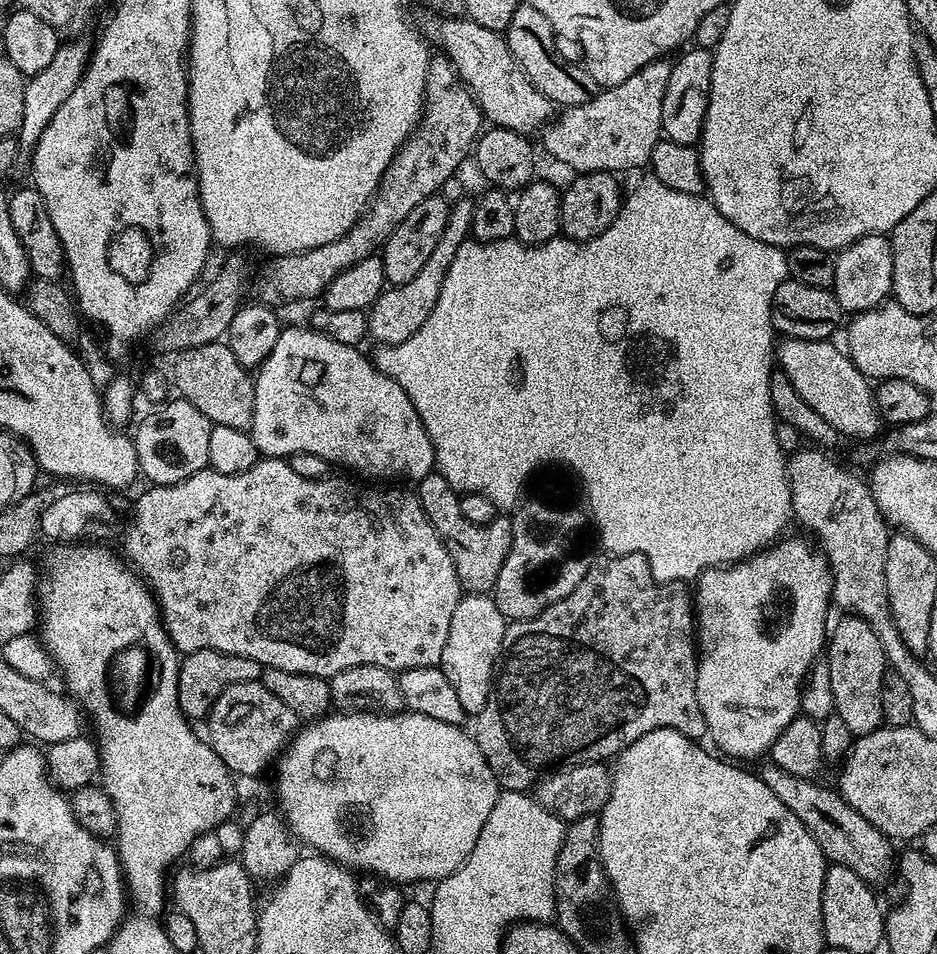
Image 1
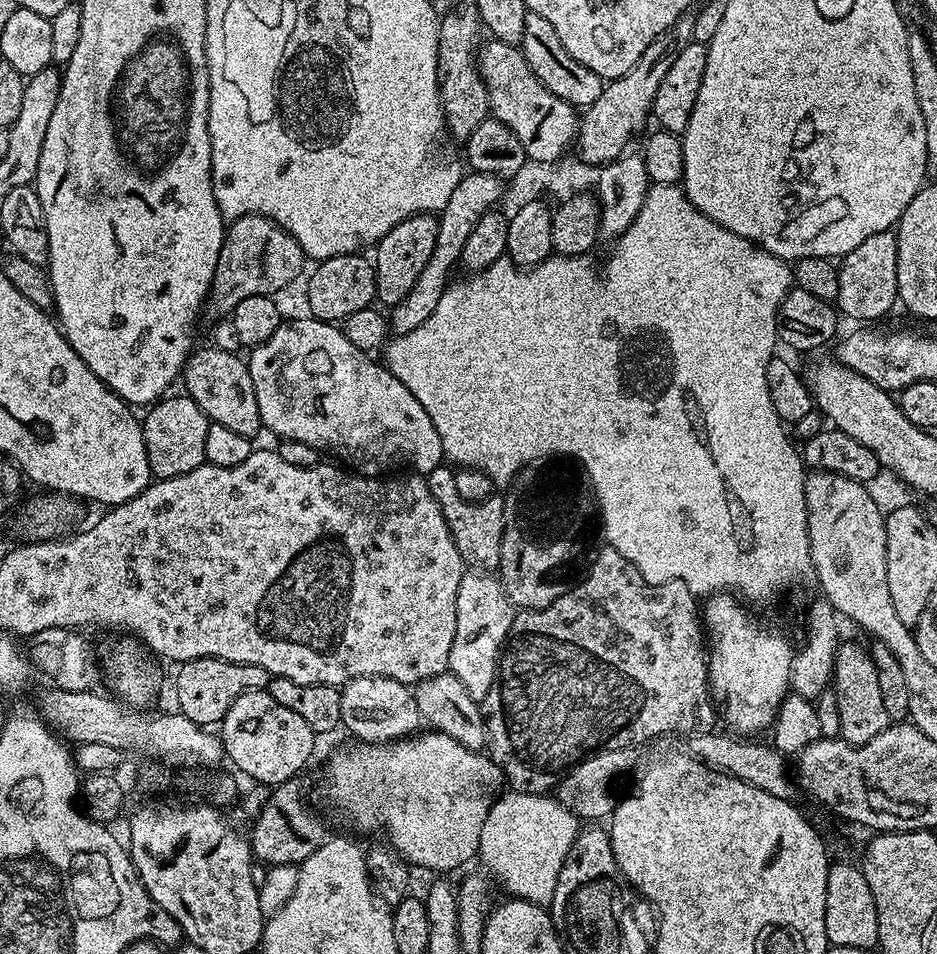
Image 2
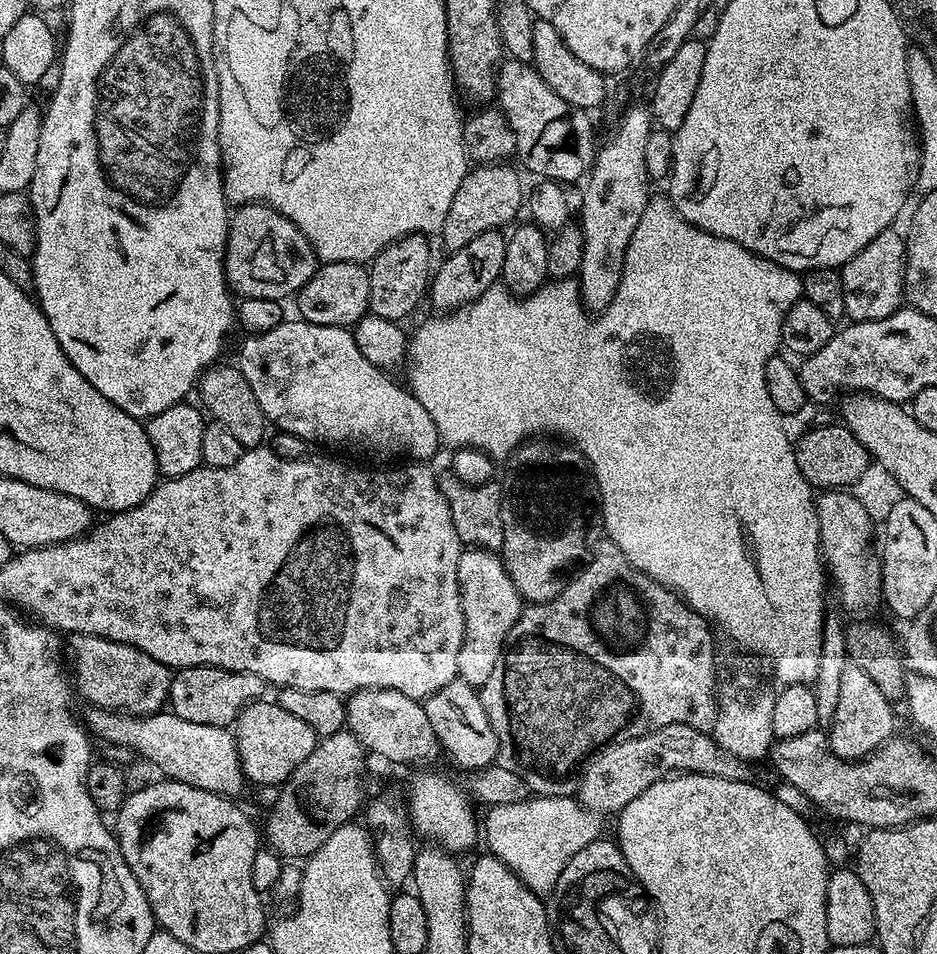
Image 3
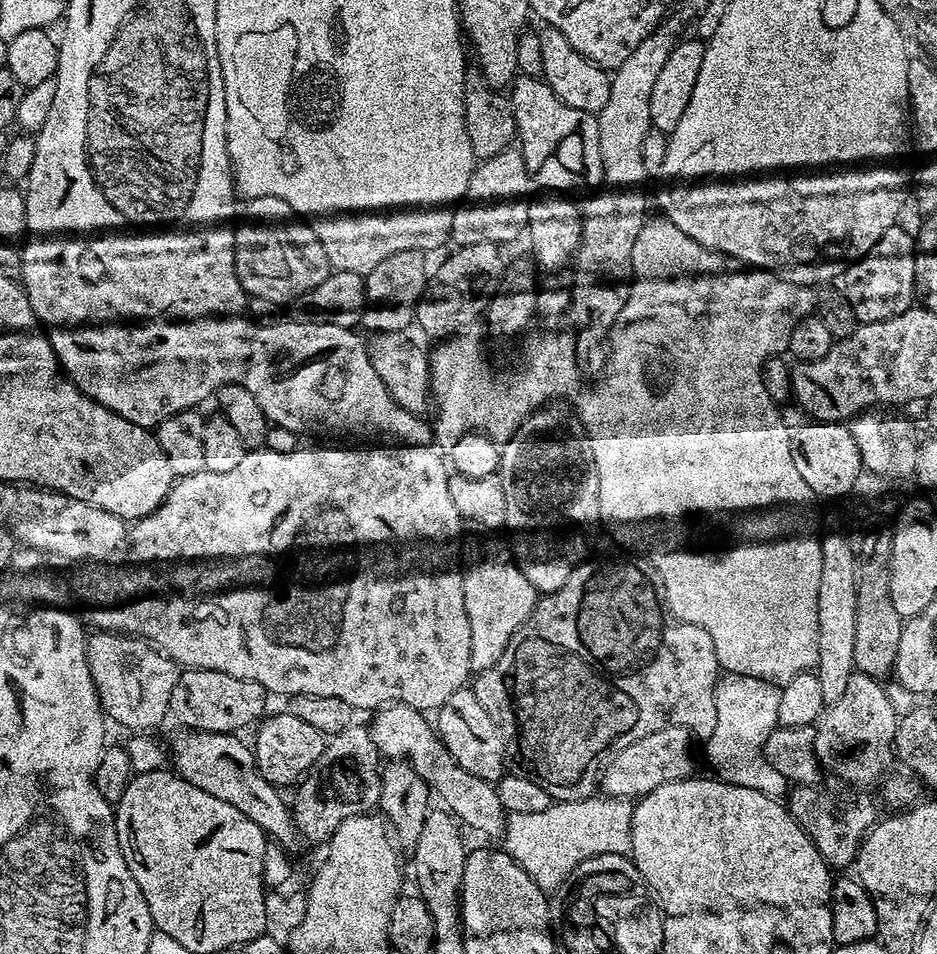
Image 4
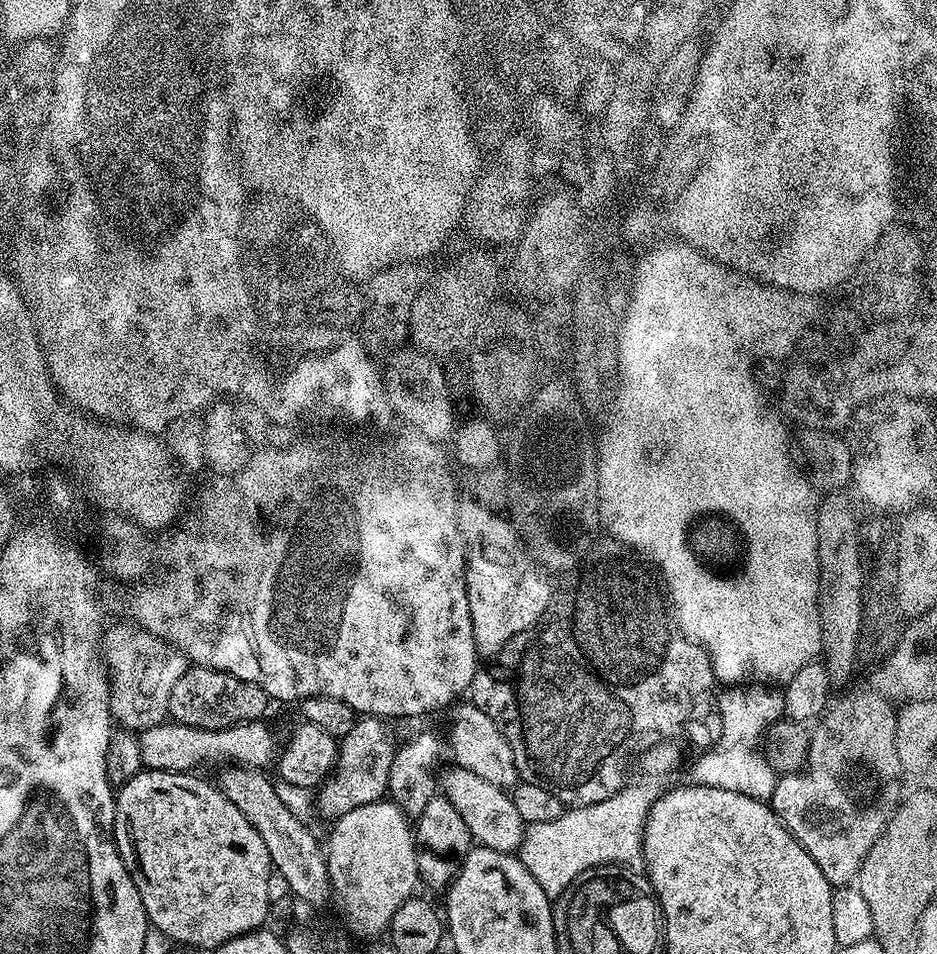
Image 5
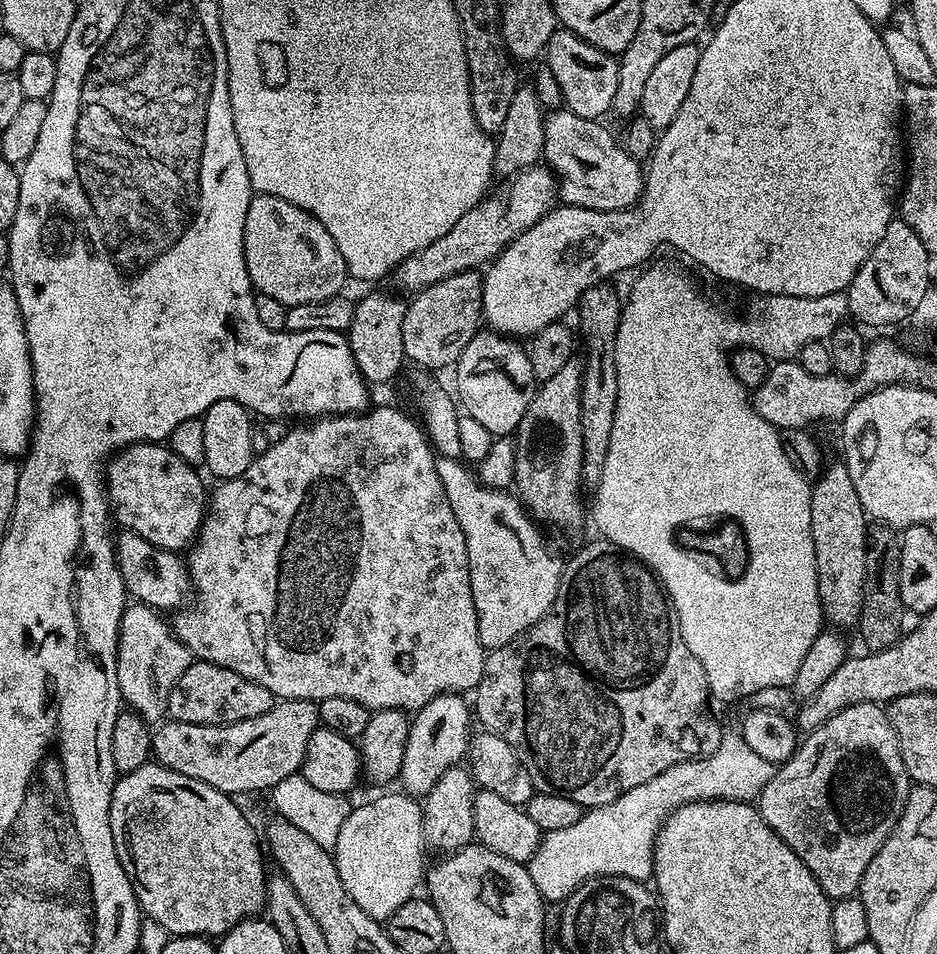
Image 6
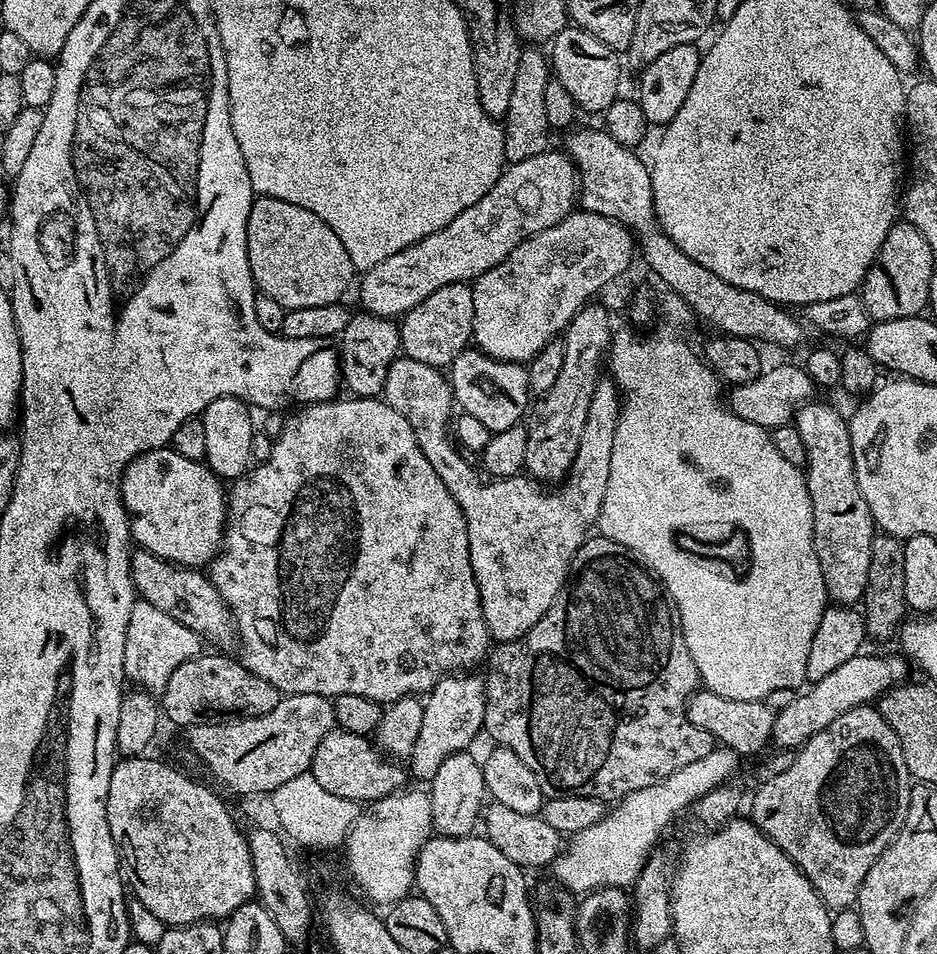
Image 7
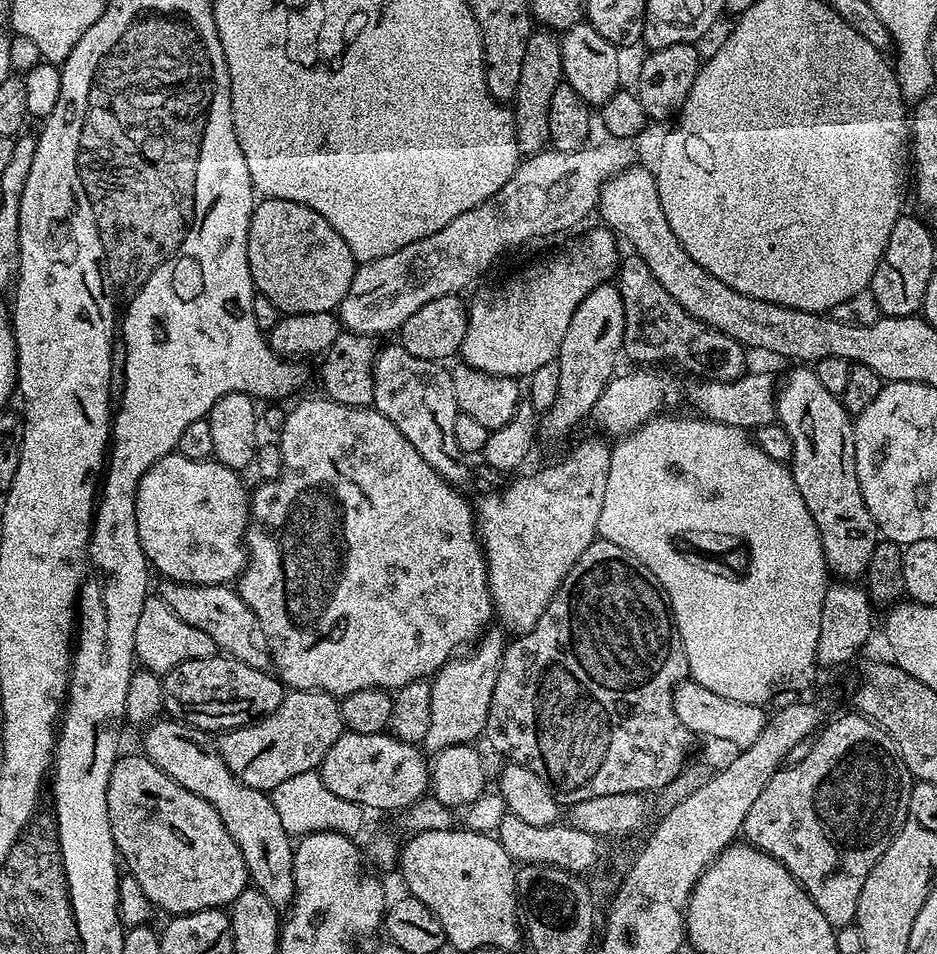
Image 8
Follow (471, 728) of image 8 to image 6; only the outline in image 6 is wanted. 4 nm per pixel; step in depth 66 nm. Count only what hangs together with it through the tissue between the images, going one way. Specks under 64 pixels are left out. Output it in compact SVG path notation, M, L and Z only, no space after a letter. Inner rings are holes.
M446 692L426 702L426 706L415 709L408 725L406 754L402 754L402 770L398 777L399 787L407 795L413 798L427 796L446 770L457 767L463 761L460 759L469 755L474 712L469 701L467 704L464 700L467 699L463 695Z

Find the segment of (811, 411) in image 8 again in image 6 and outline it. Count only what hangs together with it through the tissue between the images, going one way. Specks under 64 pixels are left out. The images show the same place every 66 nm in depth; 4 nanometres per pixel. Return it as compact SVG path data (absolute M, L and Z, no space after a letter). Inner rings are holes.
M829 463L820 473L820 479L812 484L810 522L818 574L818 598L825 621L840 630L855 629L864 605L870 520L859 501L845 463Z

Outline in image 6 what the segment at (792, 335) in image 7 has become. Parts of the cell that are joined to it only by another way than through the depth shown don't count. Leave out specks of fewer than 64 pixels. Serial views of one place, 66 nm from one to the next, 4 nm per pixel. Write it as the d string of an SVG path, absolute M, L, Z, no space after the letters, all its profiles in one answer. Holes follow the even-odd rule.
M552 110L544 118L544 155L543 163L551 168L558 177L558 196L565 205L574 208L589 208L603 212L617 212L631 208L639 201L644 191L645 169L641 161L635 160L603 128L600 120L578 118L578 114L567 110Z

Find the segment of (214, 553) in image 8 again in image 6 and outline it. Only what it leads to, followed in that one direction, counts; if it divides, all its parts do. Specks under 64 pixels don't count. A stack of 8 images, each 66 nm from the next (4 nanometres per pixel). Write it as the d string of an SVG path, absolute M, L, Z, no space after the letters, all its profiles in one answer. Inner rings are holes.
M160 442L129 444L117 451L106 464L106 491L115 523L167 552L179 553L187 549L200 535L200 525L206 515L206 488L204 492L204 484L196 472L199 471L193 465L178 458L178 454Z

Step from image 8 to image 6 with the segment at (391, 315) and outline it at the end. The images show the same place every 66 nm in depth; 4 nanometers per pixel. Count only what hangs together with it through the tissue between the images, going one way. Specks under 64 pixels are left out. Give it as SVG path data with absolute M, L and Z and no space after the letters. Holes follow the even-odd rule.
M533 166L524 168L507 181L508 188L497 196L485 195L479 204L475 204L438 242L430 242L421 252L407 256L394 270L394 277L408 294L421 292L426 286L440 282L442 278L459 272L471 272L487 265L503 252L504 248L518 234L530 230L546 213L558 204L558 180L551 168Z

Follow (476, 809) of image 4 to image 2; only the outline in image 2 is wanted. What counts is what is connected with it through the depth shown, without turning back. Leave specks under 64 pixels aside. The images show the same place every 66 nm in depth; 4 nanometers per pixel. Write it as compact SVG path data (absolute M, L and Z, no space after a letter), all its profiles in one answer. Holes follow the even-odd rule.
M363 676L348 680L340 688L342 714L348 732L365 744L387 744L411 737L421 727L418 706L412 697L412 688L385 676Z

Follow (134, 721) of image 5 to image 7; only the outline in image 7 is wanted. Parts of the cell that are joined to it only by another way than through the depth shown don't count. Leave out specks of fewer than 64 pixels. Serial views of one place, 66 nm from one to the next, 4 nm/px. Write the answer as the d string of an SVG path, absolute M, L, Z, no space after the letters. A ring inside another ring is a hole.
M138 598L130 612L130 626L126 630L124 675L131 683L132 680L136 683L133 685L137 689L153 694L163 693L166 682L170 682L170 674L174 674L182 662L190 662L190 658L201 655L200 644L202 637L194 634L194 630Z

